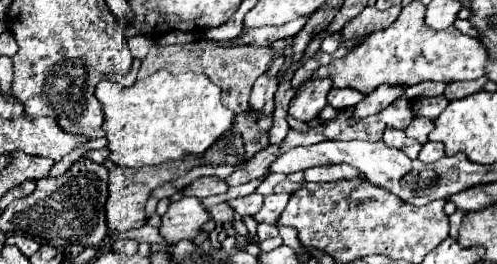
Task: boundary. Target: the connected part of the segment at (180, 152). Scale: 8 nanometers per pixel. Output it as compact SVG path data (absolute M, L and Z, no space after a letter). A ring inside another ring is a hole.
M163 69L139 83L133 83L131 87L121 87L119 83L105 79L97 85L95 97L103 105L105 113L103 131L109 141L109 159L125 167L159 165L165 161L183 159L187 155L203 155L225 131L231 129L235 119L235 113L221 103L221 89L203 73L193 71L173 75Z

